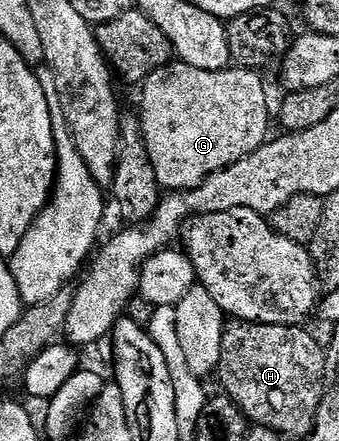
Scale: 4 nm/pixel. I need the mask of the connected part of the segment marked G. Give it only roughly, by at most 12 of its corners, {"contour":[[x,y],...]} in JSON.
{"contour":[[176,60],[143,82],[154,176],[192,190],[269,137],[247,68]]}

